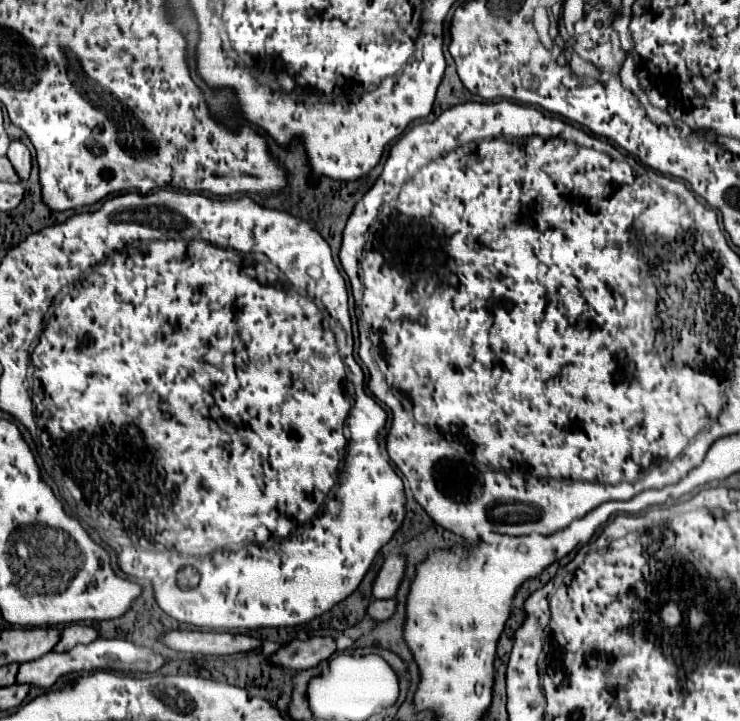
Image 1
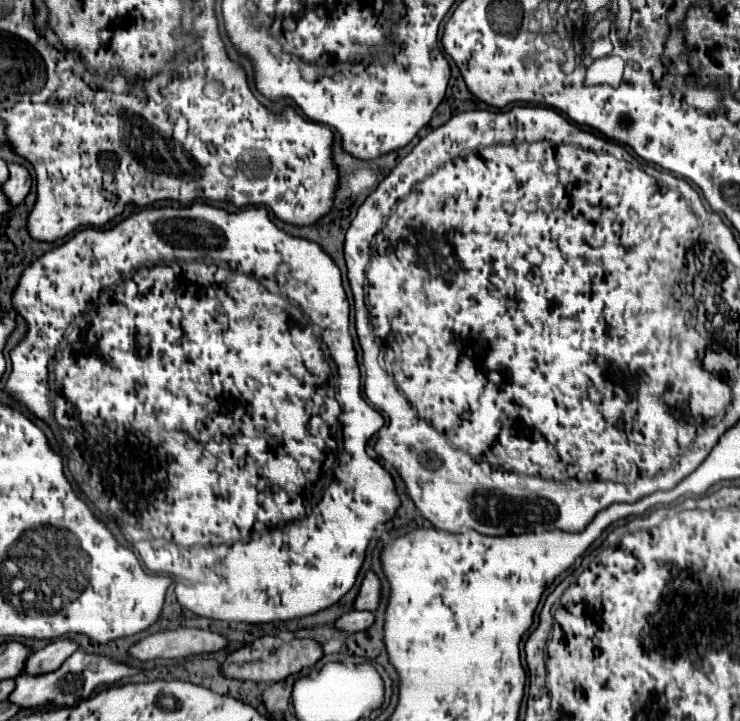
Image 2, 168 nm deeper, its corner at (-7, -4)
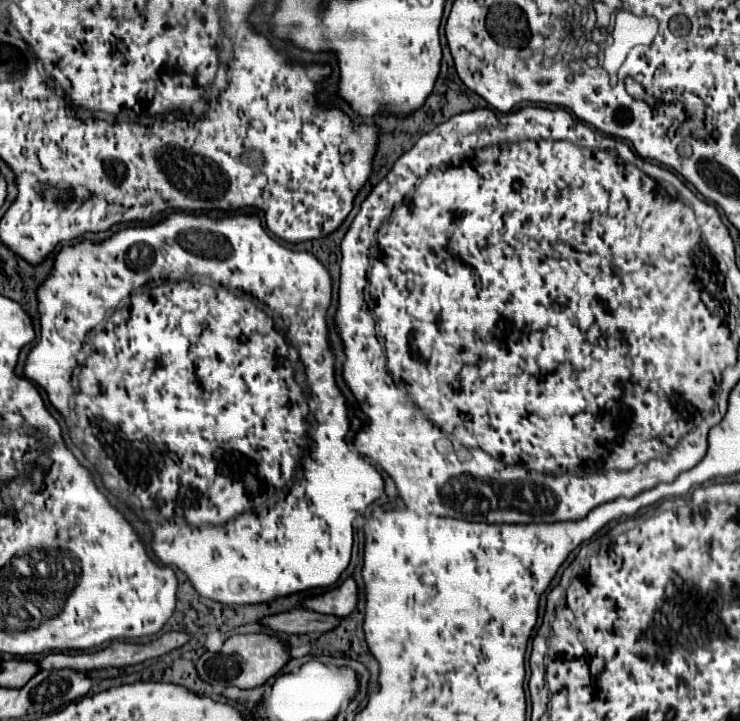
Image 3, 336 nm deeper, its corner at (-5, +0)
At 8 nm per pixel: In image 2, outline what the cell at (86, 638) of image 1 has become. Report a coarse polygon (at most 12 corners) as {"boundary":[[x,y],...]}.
{"boundary":[[53,640],[29,656],[27,674],[57,670],[79,644]]}

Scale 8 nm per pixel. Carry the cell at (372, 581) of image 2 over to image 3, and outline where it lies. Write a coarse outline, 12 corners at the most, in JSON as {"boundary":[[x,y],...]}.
{"boundary":[[357,584],[341,586],[307,596],[301,608],[349,616],[357,604]]}

